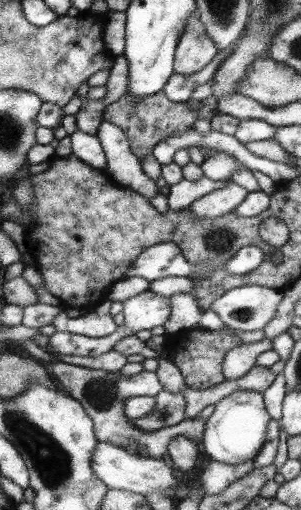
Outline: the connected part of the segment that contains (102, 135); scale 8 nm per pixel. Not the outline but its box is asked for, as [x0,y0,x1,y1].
[95,119,159,200]

